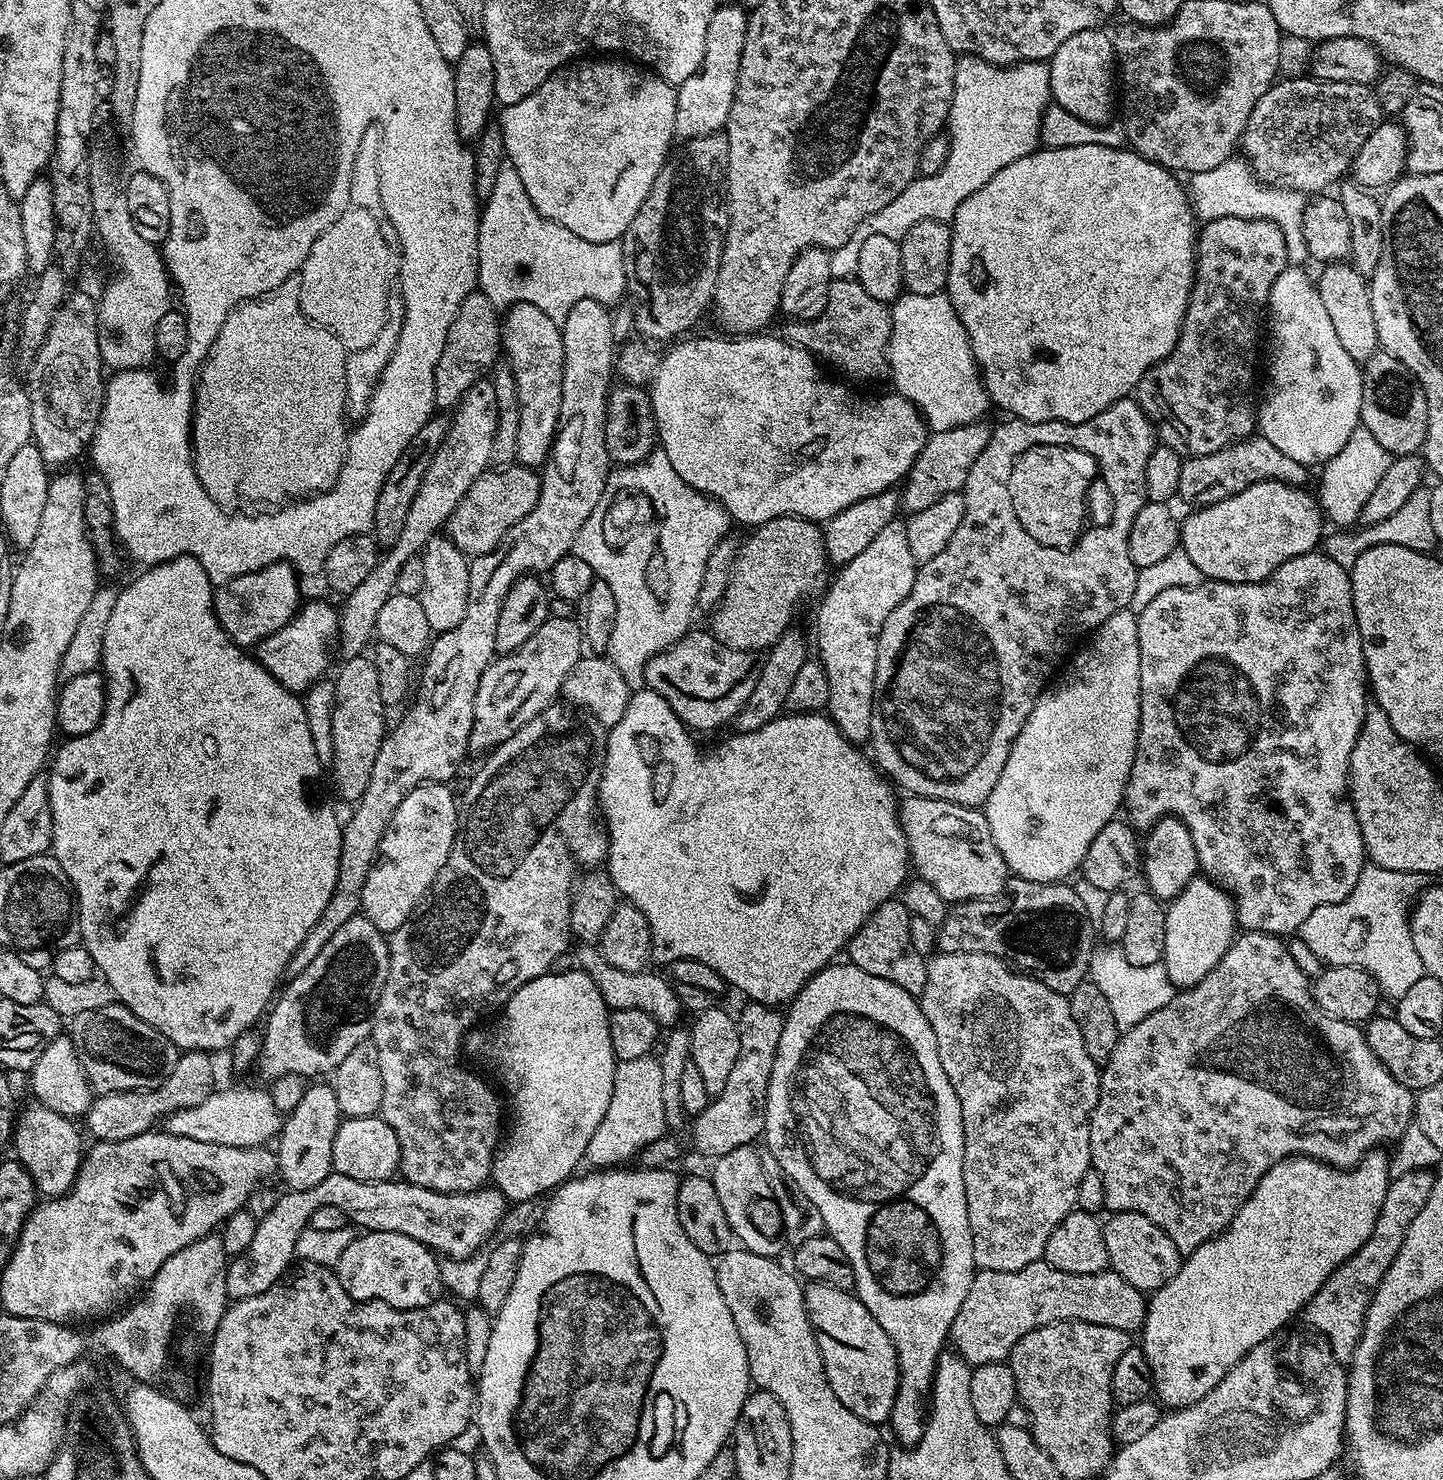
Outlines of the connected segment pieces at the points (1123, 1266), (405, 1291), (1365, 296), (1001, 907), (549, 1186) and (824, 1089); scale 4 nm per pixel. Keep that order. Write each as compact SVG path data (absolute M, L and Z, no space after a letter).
M1114 1212L1103 1221L1104 1237L1106 1238L1106 1254L1108 1255L1108 1268L1117 1272L1130 1286L1134 1286L1142 1293L1157 1292L1174 1274L1178 1274L1182 1257L1178 1246L1150 1218L1143 1214L1133 1212Z
M364 1232L342 1250L334 1265L342 1290L352 1300L377 1300L395 1308L421 1308L441 1299L440 1260L437 1253L406 1234Z
M1328 262L1323 265L1324 268L1316 280L1316 289L1318 294L1322 294L1322 302L1326 305L1326 315L1334 326L1334 334L1338 334L1340 345L1346 349L1346 354L1354 358L1357 362L1363 362L1370 358L1380 348L1380 339L1378 338L1378 326L1374 326L1374 310L1370 306L1370 287L1369 281L1357 268L1353 268L1348 262Z
M1019 878L1009 879L1004 886L1004 891L999 892L996 896L990 898L982 898L981 900L964 900L960 904L952 904L949 907L944 923L939 925L938 935L936 938L936 947L940 952L961 952L962 954L990 954L997 956L998 959L1003 960L1005 964L1025 973L1031 974L1036 979L1041 980L1046 986L1050 986L1050 990L1054 990L1058 994L1069 997L1073 990L1079 984L1085 983L1086 977L1090 972L1090 965L1094 955L1094 947L1092 948L1092 932L1094 936L1094 920L1088 917L1090 912L1089 905L1082 902L1082 898L1078 898L1075 887L1068 882L1057 882L1051 884L1050 882L1034 882L1033 880L1022 880Z
M573 970L573 972L556 971L549 971L547 974L523 984L511 996L507 1004L504 1005L502 1009L504 1017L493 1028L484 1029L484 1026L477 1026L466 1037L467 1055L477 1056L486 1067L493 1068L496 1071L496 1076L500 1079L501 1085L499 1084L499 1087L502 1089L502 1092L502 1087L504 1087L505 1093L503 1092L503 1095L506 1097L507 1107L508 1104L512 1107L512 1125L509 1128L507 1125L506 1135L496 1149L496 1157L492 1159L492 1175L490 1177L494 1187L509 1202L534 1200L543 1197L545 1194L559 1188L565 1180L569 1179L579 1169L576 1167L581 1167L584 1155L586 1154L586 1146L590 1143L590 1138L594 1134L594 1130L598 1130L602 1118L606 1118L606 1110L610 1106L610 1094L614 1094L614 1070L618 1061L614 1054L614 1046L610 1046L610 1022L608 1021L610 1009L606 1006L606 1002L602 996L598 994L598 986L594 986L594 982L585 972L579 970Z
M833 962L814 974L802 986L802 990L787 1005L782 1038L778 1038L778 1054L774 1054L774 1070L770 1070L770 1086L766 1090L766 1122L764 1123L763 1143L767 1151L782 1162L782 1170L794 1178L798 1190L806 1194L818 1206L822 1214L824 1232L845 1251L845 1257L853 1267L856 1279L854 1292L870 1310L870 1314L886 1330L886 1338L896 1351L900 1367L898 1394L894 1398L894 1410L890 1419L890 1429L900 1444L915 1446L920 1443L926 1419L926 1394L932 1391L932 1379L936 1373L936 1363L941 1352L945 1351L950 1340L952 1323L966 1302L972 1277L978 1269L974 1262L974 1246L970 1234L970 1218L966 1214L966 1186L964 1185L964 1127L962 1126L962 1106L958 1106L958 1094L950 1088L950 1078L942 1072L942 1061L938 1059L938 1042L926 1014L922 1014L920 1001L902 986L886 982L866 974L850 962Z

